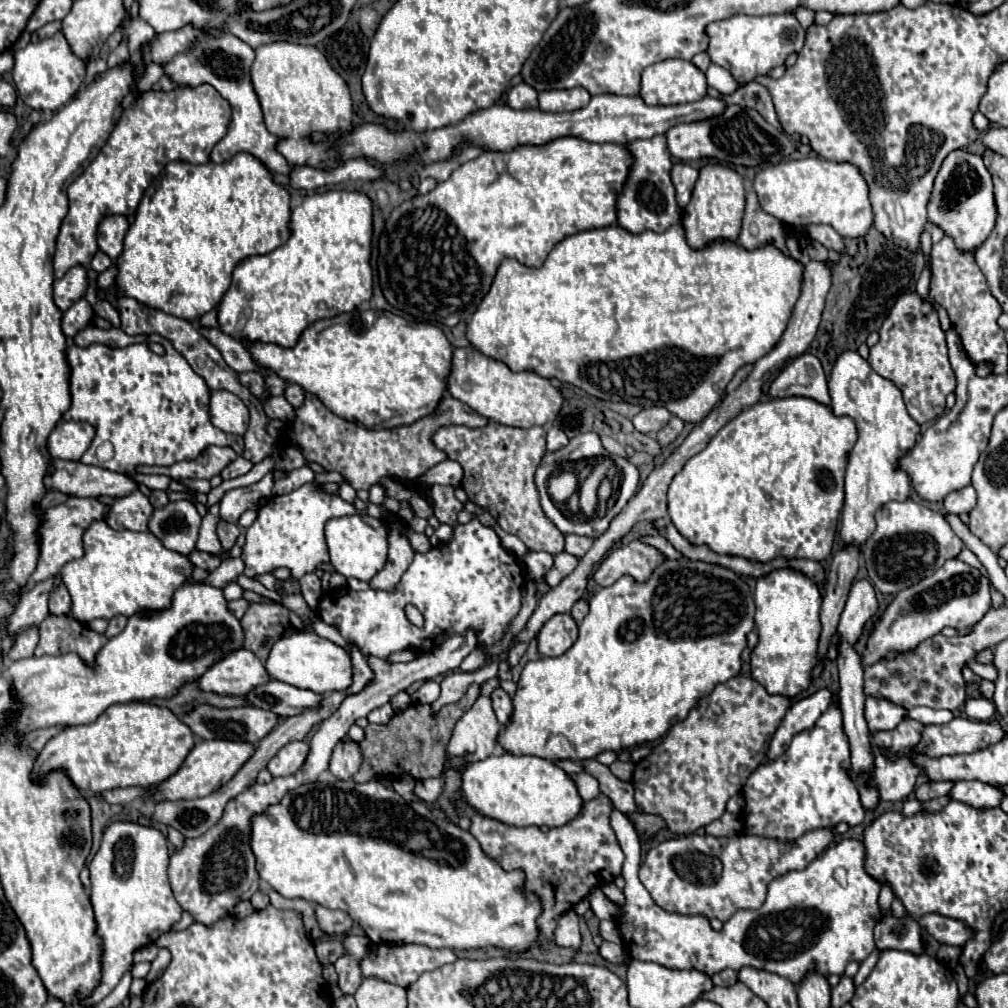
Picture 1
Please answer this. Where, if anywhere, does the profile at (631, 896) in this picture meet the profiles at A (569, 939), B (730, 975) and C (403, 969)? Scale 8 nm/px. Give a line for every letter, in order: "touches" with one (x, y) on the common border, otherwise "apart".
A: apart
B: touches (724, 969)
C: apart

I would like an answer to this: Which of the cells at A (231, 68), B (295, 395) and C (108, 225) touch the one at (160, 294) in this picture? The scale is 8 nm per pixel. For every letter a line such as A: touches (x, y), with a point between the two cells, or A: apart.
A: touches (250, 155)
B: apart
C: touches (123, 242)

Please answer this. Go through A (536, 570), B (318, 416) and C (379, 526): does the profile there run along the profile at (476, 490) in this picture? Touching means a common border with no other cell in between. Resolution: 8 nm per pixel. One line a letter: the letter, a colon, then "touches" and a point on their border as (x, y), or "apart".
A: touches (542, 550)
B: touches (449, 425)
C: apart

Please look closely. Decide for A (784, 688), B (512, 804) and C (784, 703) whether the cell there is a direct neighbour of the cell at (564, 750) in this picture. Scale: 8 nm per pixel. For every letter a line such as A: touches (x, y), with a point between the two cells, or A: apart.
A: touches (754, 609)
B: touches (530, 755)
C: touches (696, 704)

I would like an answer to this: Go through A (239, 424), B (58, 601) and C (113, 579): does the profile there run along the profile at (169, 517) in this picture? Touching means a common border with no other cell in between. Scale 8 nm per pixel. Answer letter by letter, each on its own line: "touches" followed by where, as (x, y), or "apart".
A: apart
B: apart
C: touches (166, 546)

